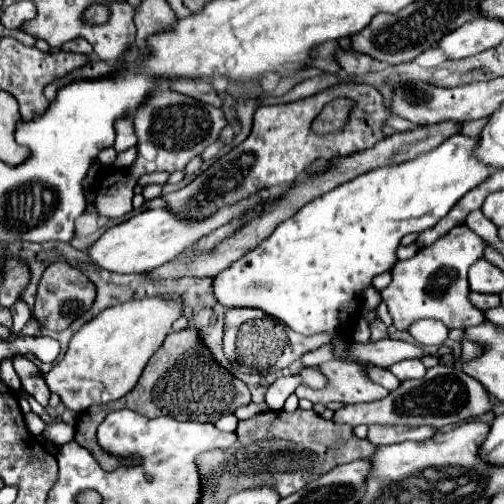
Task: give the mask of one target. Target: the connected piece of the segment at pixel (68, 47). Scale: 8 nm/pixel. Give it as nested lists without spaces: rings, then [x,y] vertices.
[[[78,38],[65,43],[62,46],[62,50],[72,53],[87,54],[87,56],[91,56],[91,54],[93,54],[91,44],[87,44],[87,40],[83,38]]]

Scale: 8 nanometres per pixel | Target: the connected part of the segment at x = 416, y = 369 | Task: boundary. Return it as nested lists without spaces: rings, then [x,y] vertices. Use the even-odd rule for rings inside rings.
[[[403,360],[397,362],[391,372],[399,378],[399,380],[411,380],[411,378],[421,378],[425,374],[425,366],[421,360]]]

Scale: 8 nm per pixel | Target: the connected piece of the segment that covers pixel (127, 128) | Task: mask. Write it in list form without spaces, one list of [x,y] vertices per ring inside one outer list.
[[[119,122],[117,124],[117,140],[115,140],[115,144],[113,144],[113,148],[117,150],[117,152],[125,152],[127,148],[131,148],[131,146],[135,146],[137,144],[137,136],[135,136],[135,132],[133,132],[133,122]]]

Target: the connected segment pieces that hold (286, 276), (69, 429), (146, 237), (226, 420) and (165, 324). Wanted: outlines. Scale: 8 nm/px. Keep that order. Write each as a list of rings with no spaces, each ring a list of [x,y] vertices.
[[[455,134],[435,150],[421,154],[411,162],[375,168],[347,184],[339,184],[339,188],[333,188],[323,196],[317,196],[311,204],[305,204],[295,212],[295,216],[283,220],[283,224],[271,232],[269,240],[263,240],[253,252],[245,252],[239,260],[219,272],[213,278],[215,298],[223,308],[259,308],[305,336],[325,332],[331,336],[329,344],[335,348],[337,360],[349,360],[347,346],[351,344],[351,332],[361,314],[359,300],[363,298],[365,288],[373,284],[375,276],[393,270],[401,238],[437,224],[457,200],[493,172],[473,158],[475,144],[475,138]]]
[[[50,423],[43,431],[43,436],[54,444],[62,446],[75,437],[75,428],[67,423]]]
[[[263,190],[257,196],[243,200],[241,204],[227,206],[227,208],[219,210],[215,216],[211,216],[207,220],[193,220],[193,224],[189,220],[175,218],[171,212],[167,212],[163,208],[161,210],[145,210],[145,212],[139,212],[133,218],[113,226],[113,228],[107,228],[105,234],[93,246],[89,246],[87,254],[95,264],[99,264],[99,268],[105,268],[109,272],[119,272],[119,274],[151,272],[157,266],[171,262],[177,254],[181,254],[185,248],[189,248],[197,238],[227,224],[229,220],[241,216],[243,212],[257,208],[263,200],[267,200],[267,196],[269,196],[269,192]]]
[[[227,414],[227,416],[221,416],[217,420],[217,426],[225,432],[235,432],[237,430],[237,424],[239,424],[239,418],[235,414]]]
[[[143,298],[111,306],[87,322],[69,342],[65,356],[45,374],[51,392],[59,394],[61,402],[81,414],[95,404],[109,404],[131,392],[171,324],[181,316],[181,306],[173,300]]]

